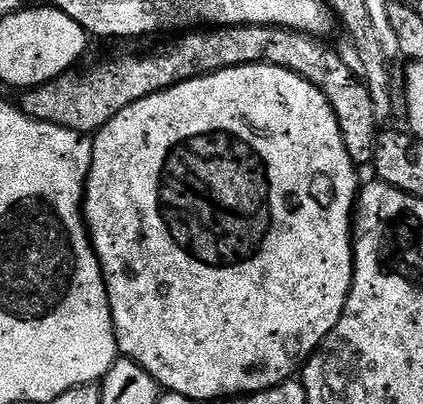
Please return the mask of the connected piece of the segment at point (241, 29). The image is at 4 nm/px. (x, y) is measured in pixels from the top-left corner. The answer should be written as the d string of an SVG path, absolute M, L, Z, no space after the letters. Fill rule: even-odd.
M280 25L212 27L207 31L188 31L177 37L180 38L170 42L164 53L157 57L128 57L125 61L112 61L85 77L77 71L69 71L54 81L23 90L19 94L18 108L35 121L95 135L102 126L110 123L110 119L114 119L114 115L118 115L118 111L126 111L130 103L138 103L138 99L146 99L146 95L154 95L183 81L243 65L286 67L286 71L302 75L306 83L314 83L314 87L330 99L346 151L350 151L350 159L358 167L371 166L376 154L378 128L370 91L361 74L348 67L338 49L328 46L327 40L311 33L300 33L297 29L284 29Z

